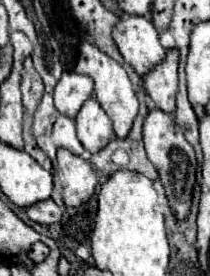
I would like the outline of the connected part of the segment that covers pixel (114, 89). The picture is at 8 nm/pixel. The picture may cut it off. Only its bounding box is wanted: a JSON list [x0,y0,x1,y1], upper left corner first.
[76,43,138,139]

